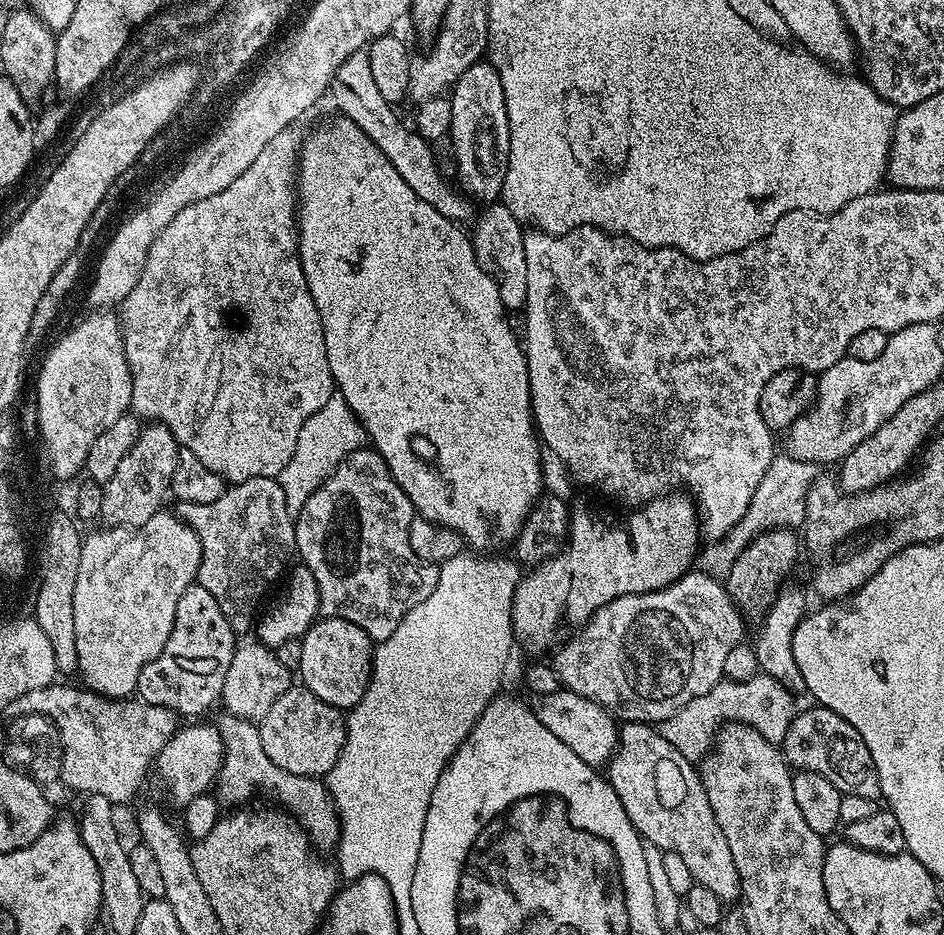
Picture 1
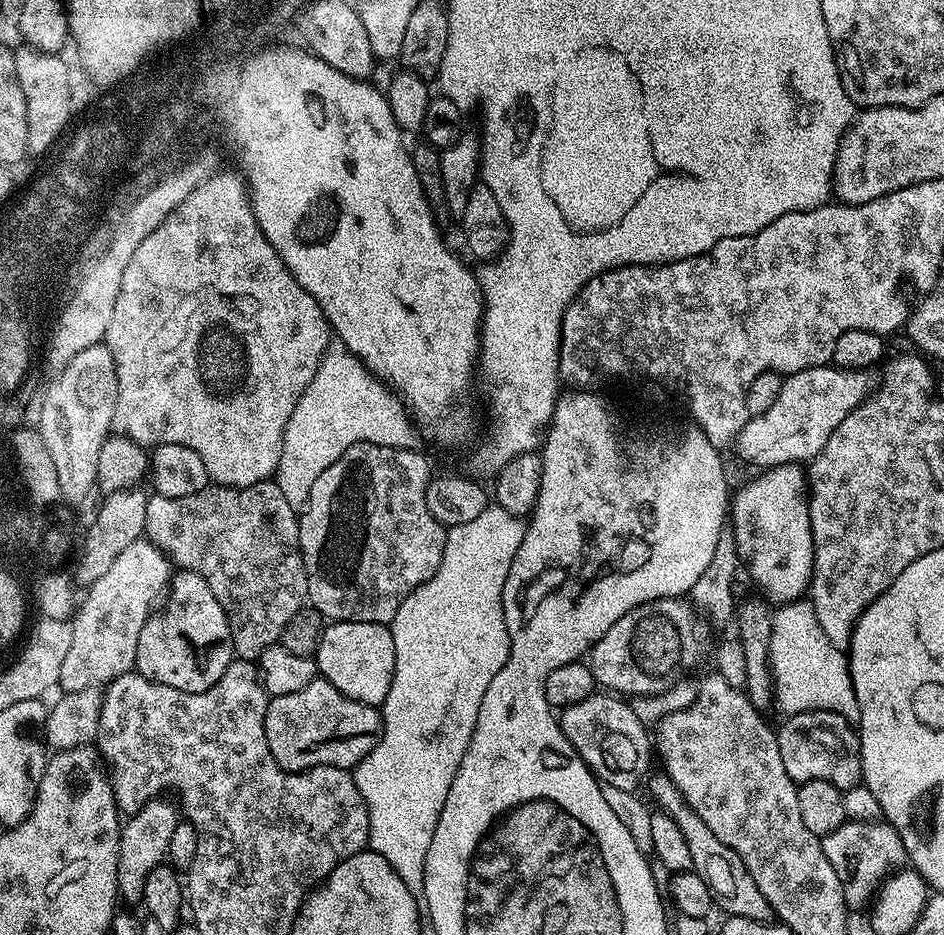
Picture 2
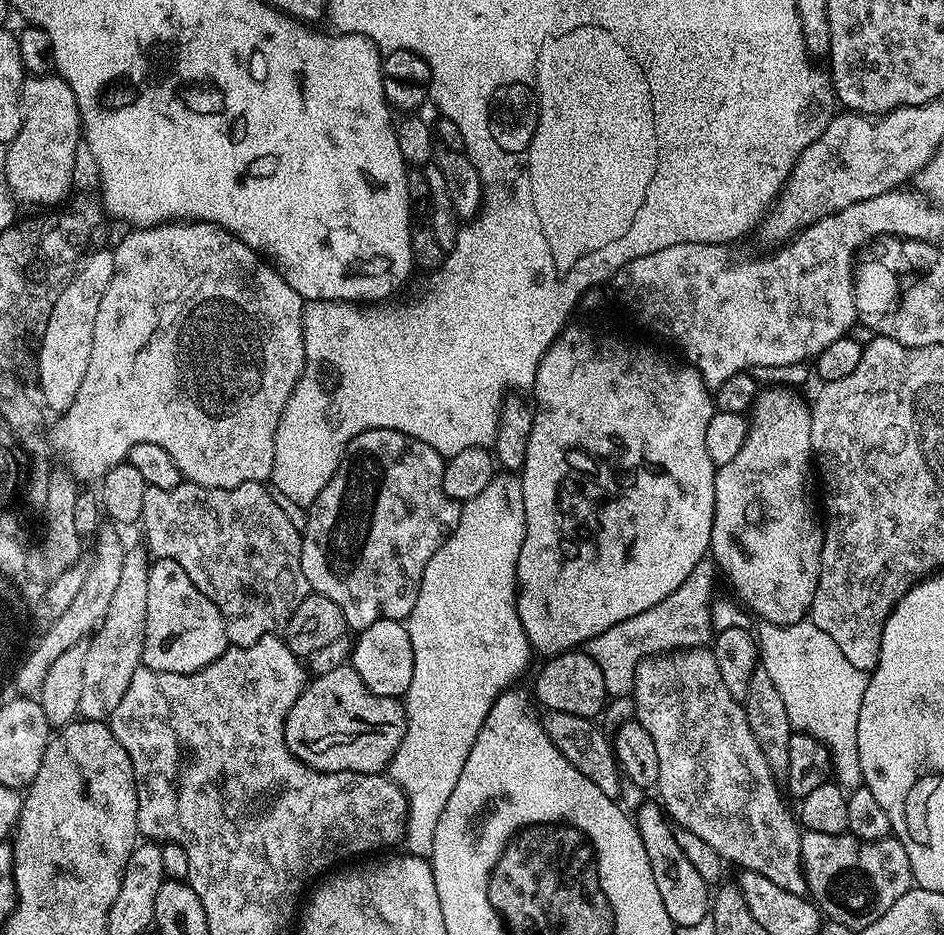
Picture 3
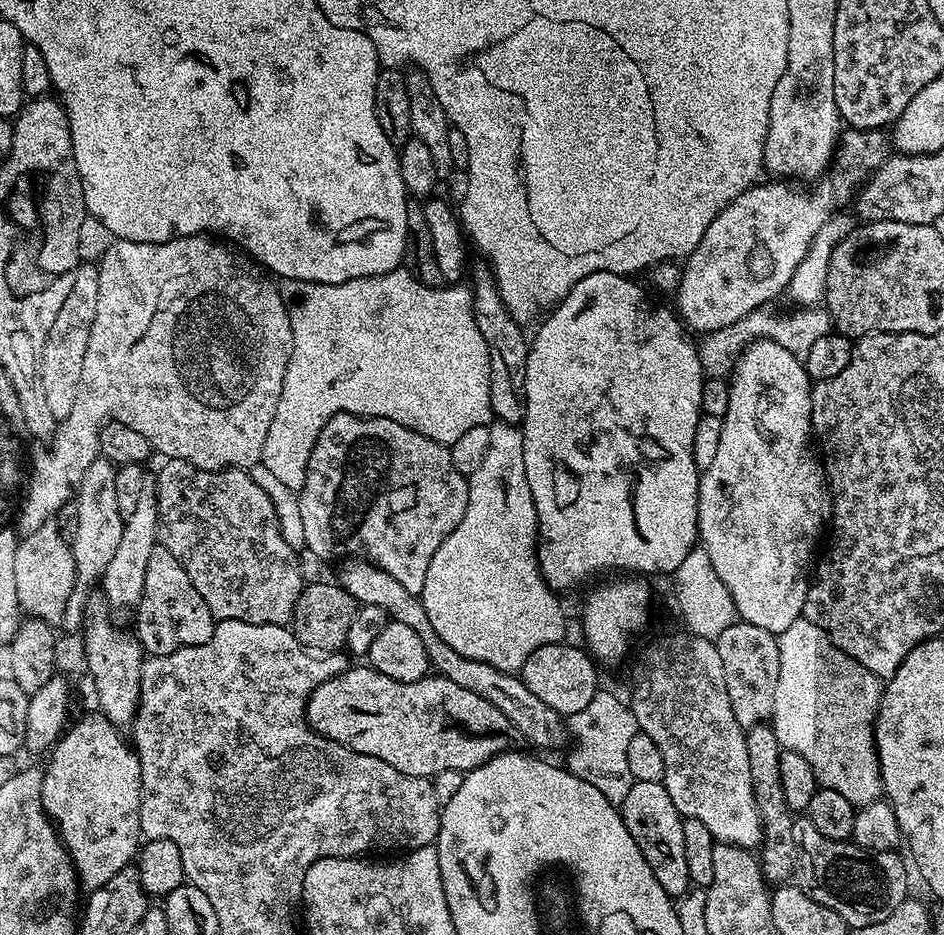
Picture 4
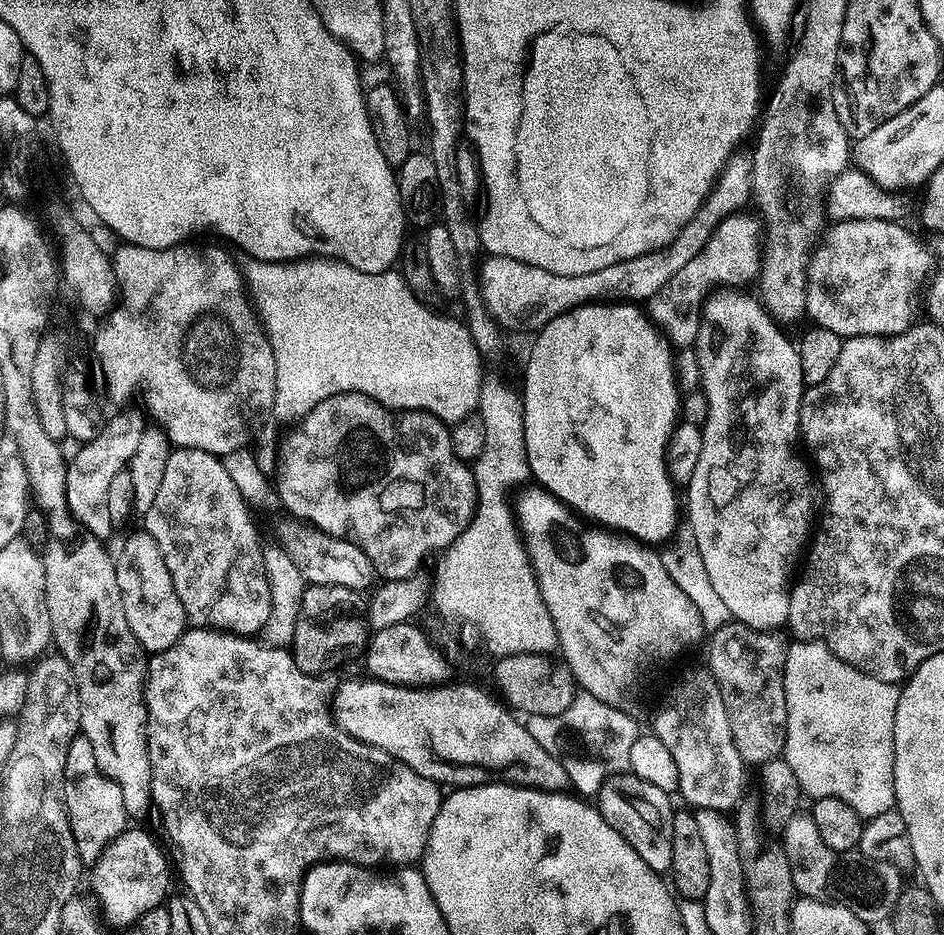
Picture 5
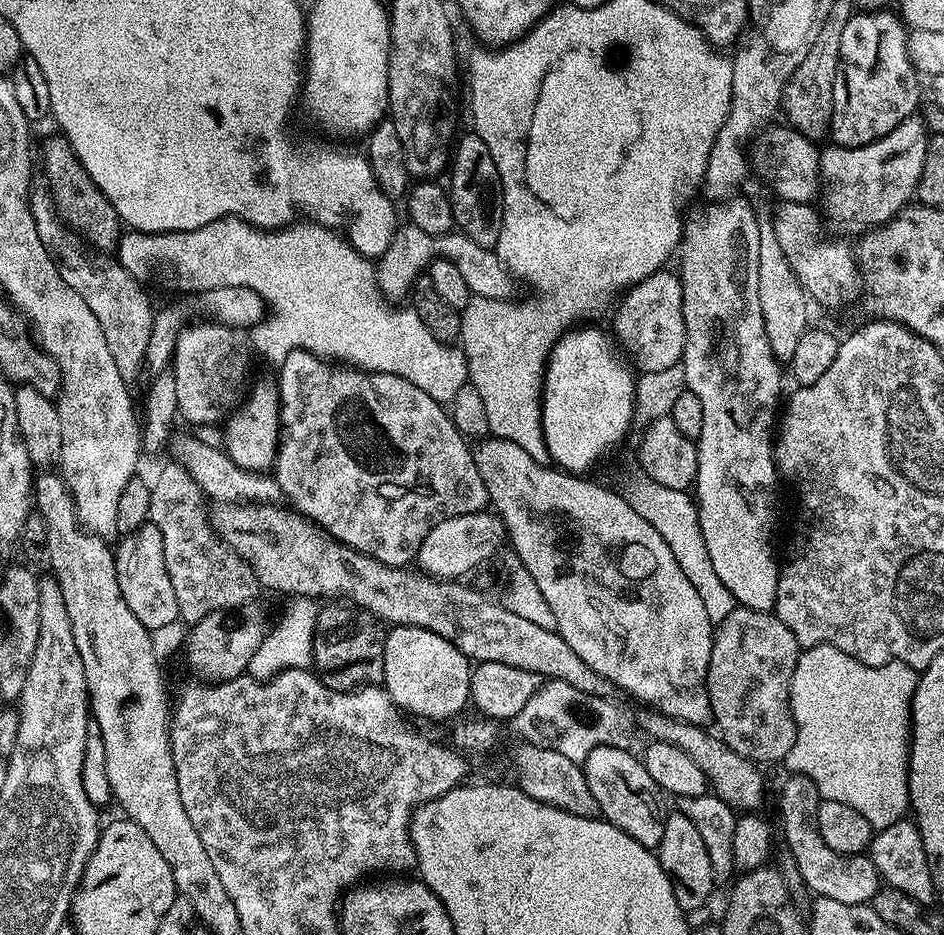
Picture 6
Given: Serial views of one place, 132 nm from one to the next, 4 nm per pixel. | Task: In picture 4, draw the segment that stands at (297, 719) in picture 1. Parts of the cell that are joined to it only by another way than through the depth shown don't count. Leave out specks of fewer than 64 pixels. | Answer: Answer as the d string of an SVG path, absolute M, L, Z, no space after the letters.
M352 666L341 672L339 676L332 676L326 682L319 684L311 696L309 696L308 707L306 709L308 725L319 736L325 736L327 740L333 740L335 744L340 744L344 748L354 750L358 754L380 758L382 762L388 762L390 766L394 766L394 770L402 770L402 774L426 776L429 778L436 778L439 772L460 772L459 774L467 774L473 768L482 766L486 761L493 760L495 756L500 756L513 747L513 726L506 718L506 714L502 714L502 710L498 710L496 706L490 702L486 702L486 698L474 694L474 690L466 690L462 686L458 686L458 682L450 682L450 678L439 674L423 676L418 682L398 682L394 678L386 678L386 674L382 674L370 666L363 667L355 668L355 666Z

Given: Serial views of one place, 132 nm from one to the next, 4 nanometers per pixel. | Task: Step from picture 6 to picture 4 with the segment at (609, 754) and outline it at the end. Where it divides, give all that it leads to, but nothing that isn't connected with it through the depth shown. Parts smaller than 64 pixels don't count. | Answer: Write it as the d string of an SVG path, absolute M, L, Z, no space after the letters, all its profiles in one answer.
M638 780L628 786L624 801L618 804L626 830L630 830L630 838L638 842L638 850L642 850L642 858L646 858L650 870L654 870L658 886L662 886L668 896L683 897L690 888L686 870L686 845L682 839L684 820L674 802L670 802L670 794L664 789L663 783Z

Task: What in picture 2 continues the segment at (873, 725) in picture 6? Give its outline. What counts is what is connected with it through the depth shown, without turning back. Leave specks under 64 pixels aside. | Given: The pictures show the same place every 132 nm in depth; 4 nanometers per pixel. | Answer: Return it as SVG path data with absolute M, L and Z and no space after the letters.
M811 599L791 600L773 611L768 667L772 669L775 703L778 708L780 704L784 714L826 710L859 721L858 698L854 694L848 657L826 638L826 630L818 623Z

